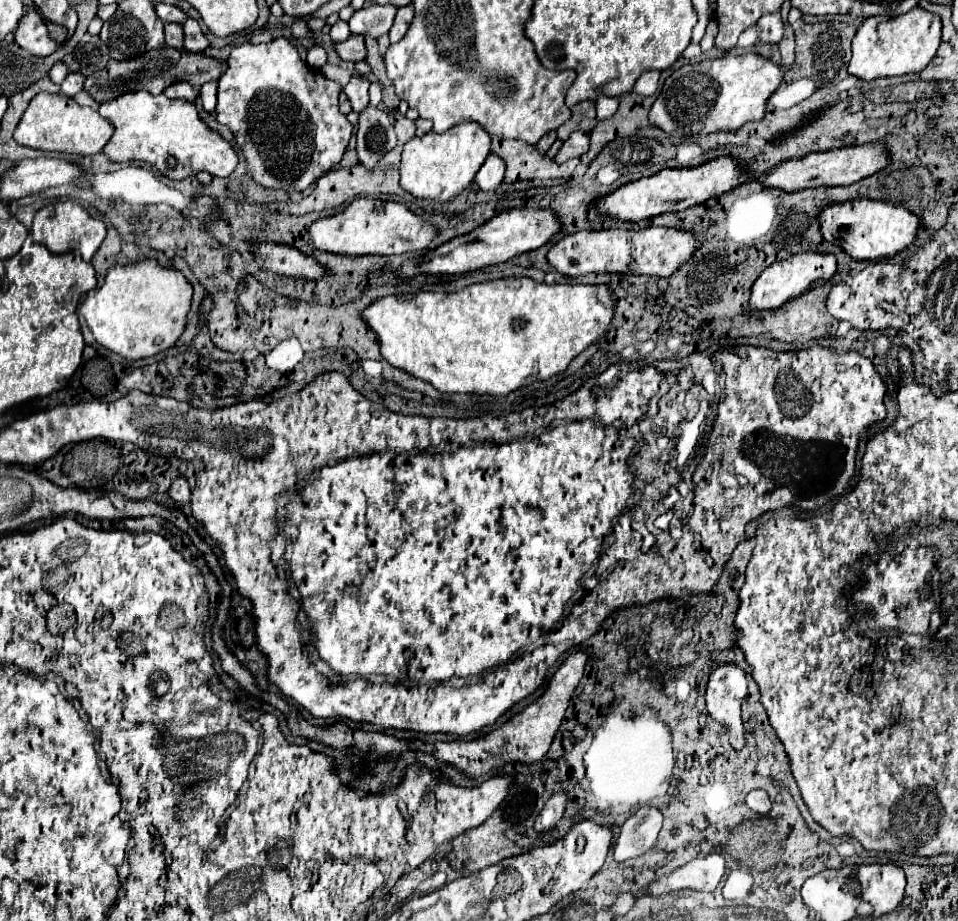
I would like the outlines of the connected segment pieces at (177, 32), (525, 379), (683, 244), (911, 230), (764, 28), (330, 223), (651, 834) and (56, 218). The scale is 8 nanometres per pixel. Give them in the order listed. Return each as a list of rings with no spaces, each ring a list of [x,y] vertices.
[[[165,23],[165,45],[173,49],[183,47],[183,27],[179,23]]]
[[[505,277],[473,283],[455,293],[411,291],[403,295],[387,295],[363,309],[361,317],[367,327],[375,331],[381,355],[393,367],[429,381],[443,393],[507,395],[567,369],[573,357],[607,331],[613,319],[613,305],[615,301],[607,285],[547,285],[531,277]]]
[[[647,227],[647,229],[583,230],[557,241],[547,253],[549,265],[569,277],[589,273],[629,273],[671,277],[699,249],[693,233],[679,227]]]
[[[851,199],[825,207],[819,213],[819,227],[825,241],[841,245],[843,251],[857,261],[871,261],[871,259],[893,257],[901,249],[915,243],[921,219],[909,215],[909,209],[901,205],[891,205],[873,199]]]
[[[779,11],[763,15],[757,23],[761,27],[761,35],[759,35],[761,41],[767,41],[767,43],[779,43],[781,41],[781,37],[783,37],[783,21],[781,21]]]
[[[359,197],[341,213],[315,221],[309,227],[309,235],[317,249],[339,255],[401,255],[407,251],[427,249],[439,235],[439,229],[401,203]]]
[[[641,807],[621,827],[621,835],[613,847],[615,861],[627,861],[643,855],[657,841],[663,815],[657,807]]]
[[[69,199],[41,207],[35,213],[33,227],[31,227],[31,239],[35,243],[45,243],[45,247],[53,253],[69,253],[69,251],[79,249],[79,253],[85,261],[91,261],[91,257],[95,255],[95,251],[103,243],[105,235],[107,235],[105,223],[101,219],[91,217],[83,205],[69,201]]]

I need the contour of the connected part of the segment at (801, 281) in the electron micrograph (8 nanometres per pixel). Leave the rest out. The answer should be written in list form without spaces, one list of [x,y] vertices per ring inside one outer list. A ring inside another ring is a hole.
[[[801,251],[797,255],[791,255],[783,261],[777,261],[769,265],[761,277],[755,281],[751,289],[751,309],[779,309],[783,303],[787,303],[791,297],[799,297],[809,287],[823,285],[829,281],[837,271],[837,259],[833,253],[807,253]]]

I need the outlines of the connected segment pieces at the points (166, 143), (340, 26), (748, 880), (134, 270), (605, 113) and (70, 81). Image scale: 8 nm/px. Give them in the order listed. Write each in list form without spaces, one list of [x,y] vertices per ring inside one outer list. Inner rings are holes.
[[[135,91],[103,103],[99,113],[115,125],[113,137],[103,147],[103,153],[111,161],[147,161],[169,179],[185,179],[199,171],[229,177],[239,163],[235,145],[209,129],[195,105],[187,99],[169,99],[165,93],[151,95],[149,91]]]
[[[339,19],[335,25],[331,25],[329,35],[331,35],[331,39],[333,39],[333,41],[341,41],[341,39],[347,39],[347,37],[351,35],[351,31],[349,31],[349,25],[347,25],[345,21],[341,21],[341,19]]]
[[[735,869],[729,873],[723,885],[723,897],[725,899],[745,899],[751,893],[751,887],[753,887],[751,873]]]
[[[141,259],[127,265],[111,265],[105,283],[89,291],[79,307],[97,343],[125,359],[153,357],[183,335],[191,309],[193,287],[185,275],[173,267],[161,267],[157,259]]]
[[[599,95],[595,99],[595,109],[597,109],[597,119],[609,119],[619,107],[619,99],[617,97],[609,97],[609,95]]]
[[[69,71],[65,81],[61,83],[61,93],[67,97],[75,97],[75,93],[79,93],[83,89],[83,81],[85,81],[85,77],[81,73]]]

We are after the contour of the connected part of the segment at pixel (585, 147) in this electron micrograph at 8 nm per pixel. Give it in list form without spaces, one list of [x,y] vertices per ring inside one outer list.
[[[575,131],[571,133],[571,137],[563,143],[563,147],[559,149],[559,153],[555,155],[557,163],[565,163],[567,159],[573,157],[581,157],[583,153],[589,151],[589,135],[585,131]]]

